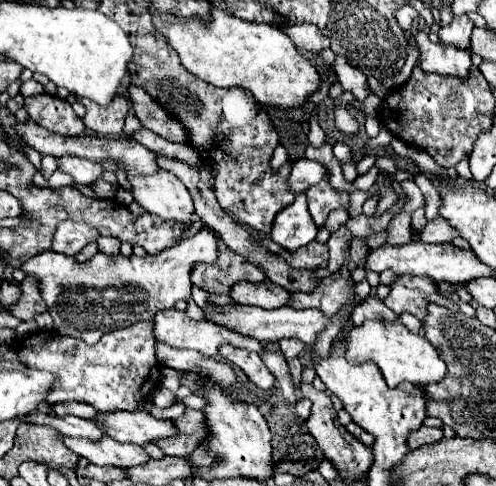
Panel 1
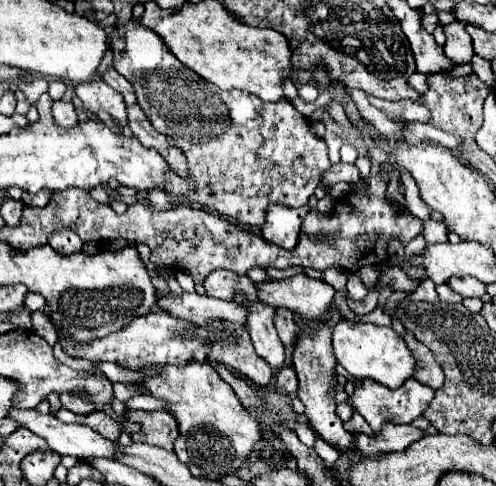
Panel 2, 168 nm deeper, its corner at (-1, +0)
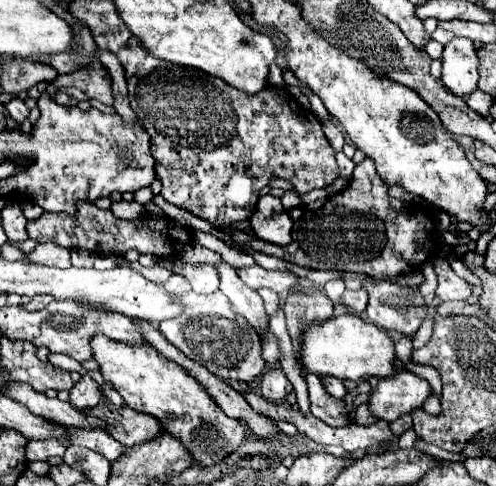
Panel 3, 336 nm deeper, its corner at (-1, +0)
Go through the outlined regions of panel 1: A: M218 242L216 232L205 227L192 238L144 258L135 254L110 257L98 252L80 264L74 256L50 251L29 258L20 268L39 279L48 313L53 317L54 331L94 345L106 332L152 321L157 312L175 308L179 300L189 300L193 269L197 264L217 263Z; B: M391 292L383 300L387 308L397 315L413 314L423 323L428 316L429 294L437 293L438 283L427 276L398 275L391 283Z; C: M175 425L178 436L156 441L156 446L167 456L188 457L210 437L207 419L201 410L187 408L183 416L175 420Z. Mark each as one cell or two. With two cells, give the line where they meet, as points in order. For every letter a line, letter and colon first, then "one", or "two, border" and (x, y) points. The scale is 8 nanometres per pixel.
A: one
B: one
C: one

